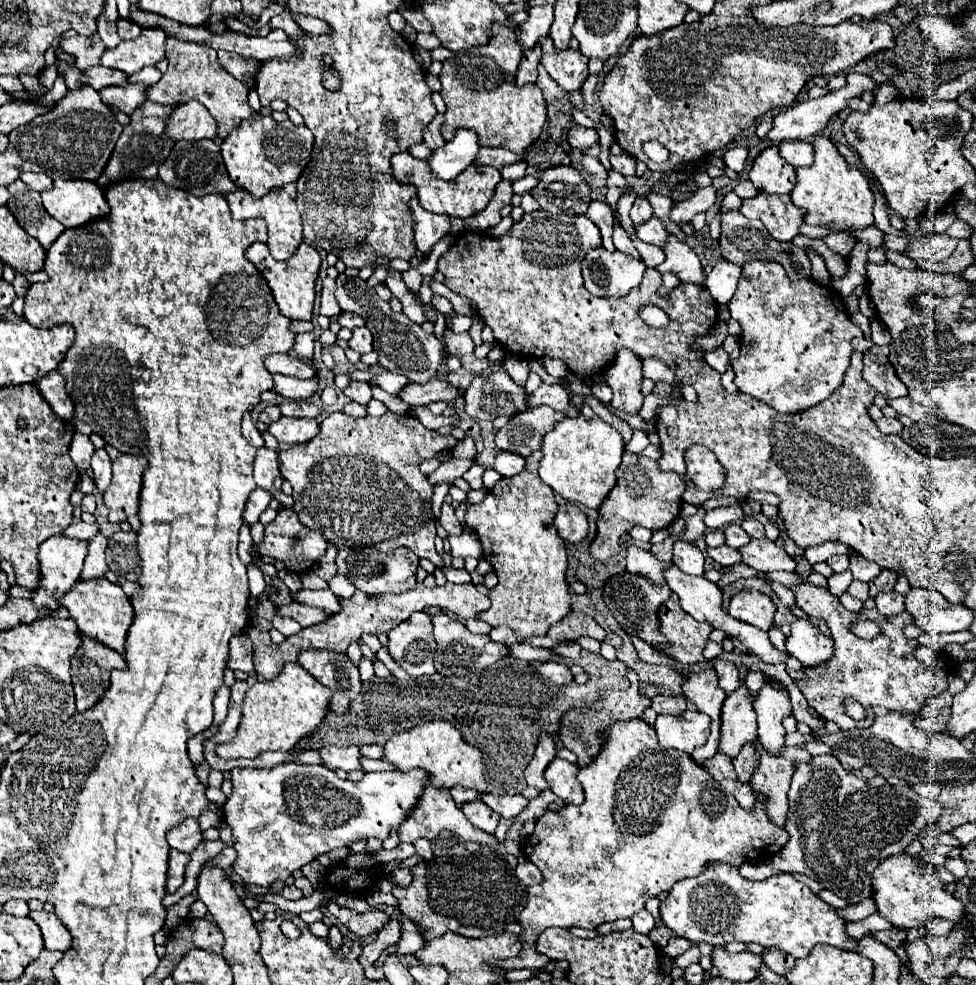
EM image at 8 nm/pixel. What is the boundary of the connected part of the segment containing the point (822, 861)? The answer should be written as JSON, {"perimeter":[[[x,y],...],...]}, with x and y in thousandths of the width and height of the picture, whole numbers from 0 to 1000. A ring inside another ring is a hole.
{"perimeter":[[[838,768],[830,776],[820,774],[818,778],[814,778],[811,798],[807,802],[807,816],[809,816],[809,826],[805,835],[805,845],[809,847],[809,853],[789,873],[760,877],[758,879],[760,889],[768,893],[783,893],[799,885],[826,887],[832,893],[840,895],[842,902],[852,904],[861,912],[867,912],[869,918],[879,918],[885,912],[891,912],[893,908],[891,893],[895,881],[902,875],[906,875],[910,869],[926,865],[926,861],[939,851],[939,847],[947,839],[957,837],[959,830],[965,826],[965,816],[961,812],[943,808],[932,798],[918,800],[906,796],[904,800],[893,800],[887,792],[875,788],[869,780],[865,780],[855,768]]]}

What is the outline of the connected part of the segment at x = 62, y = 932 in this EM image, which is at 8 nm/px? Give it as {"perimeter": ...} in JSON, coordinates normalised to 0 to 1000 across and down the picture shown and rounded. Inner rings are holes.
{"perimeter":[[[43,924],[43,926],[31,926],[31,932],[41,940],[47,964],[68,966],[72,962],[74,950],[72,950],[70,942],[59,934],[57,928],[49,928]]]}

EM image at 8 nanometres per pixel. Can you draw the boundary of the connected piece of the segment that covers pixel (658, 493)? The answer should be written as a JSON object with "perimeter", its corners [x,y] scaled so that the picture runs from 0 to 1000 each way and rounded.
{"perimeter":[[[639,459],[631,483],[633,489],[615,516],[613,544],[605,554],[605,562],[613,569],[623,569],[631,564],[635,558],[635,546],[641,544],[648,534],[656,532],[668,540],[678,538],[695,526],[699,514],[699,502],[703,493],[699,485],[693,479],[678,479],[673,468],[664,467],[658,461]]]}

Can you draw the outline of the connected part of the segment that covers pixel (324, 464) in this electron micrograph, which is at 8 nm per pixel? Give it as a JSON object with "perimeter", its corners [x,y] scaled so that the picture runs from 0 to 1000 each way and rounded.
{"perimeter":[[[340,418],[330,426],[328,441],[305,453],[297,453],[285,459],[287,481],[301,495],[299,518],[305,522],[305,528],[328,540],[334,550],[344,556],[385,556],[400,560],[408,554],[420,556],[428,566],[439,566],[447,577],[455,577],[453,564],[445,556],[447,530],[443,522],[443,497],[439,483],[430,479],[430,469],[445,465],[453,457],[463,457],[467,453],[465,443],[451,443],[445,437],[439,437],[422,420],[404,420],[395,418],[389,424],[373,422],[359,424],[352,418]]]}

